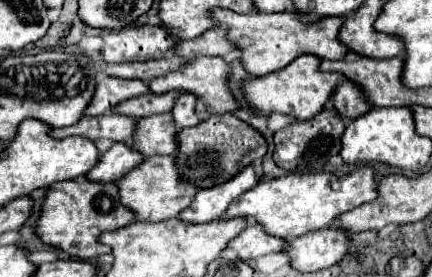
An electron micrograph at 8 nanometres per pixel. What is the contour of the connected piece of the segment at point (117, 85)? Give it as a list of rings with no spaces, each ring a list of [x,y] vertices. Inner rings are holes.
[[[98,75],[98,89],[94,91],[94,99],[90,99],[90,107],[86,107],[86,115],[110,113],[112,107],[118,105],[120,101],[126,101],[142,93],[148,93],[144,81]]]

